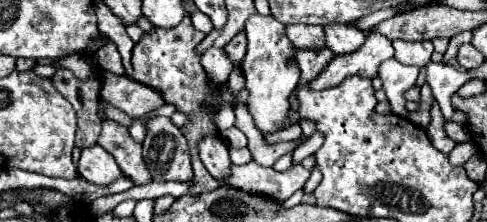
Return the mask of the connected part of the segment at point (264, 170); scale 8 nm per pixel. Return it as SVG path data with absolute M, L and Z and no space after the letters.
M252 161L246 165L232 165L230 175L222 183L240 187L244 191L270 195L276 197L276 201L286 201L292 193L304 187L308 177L310 171L302 163L294 163L286 171L276 171Z

